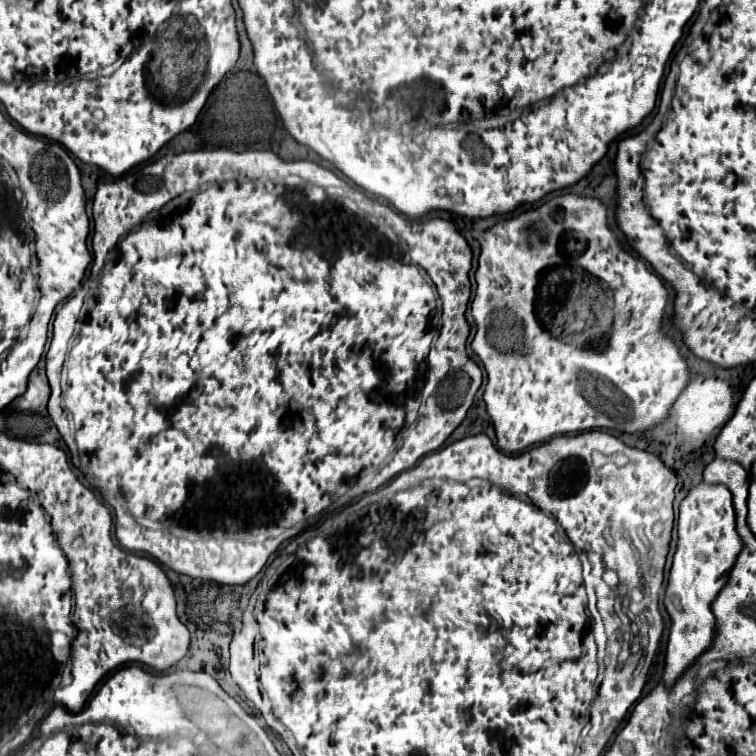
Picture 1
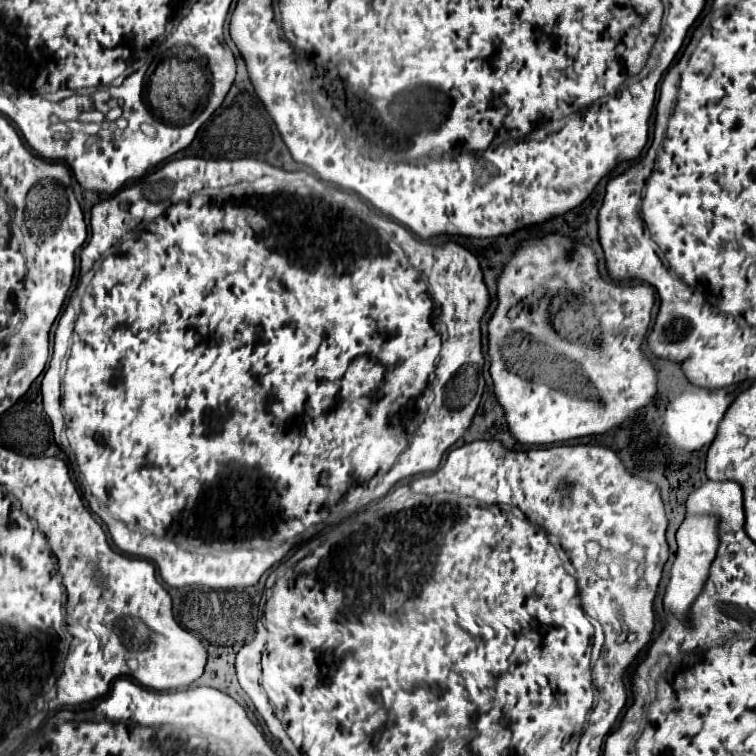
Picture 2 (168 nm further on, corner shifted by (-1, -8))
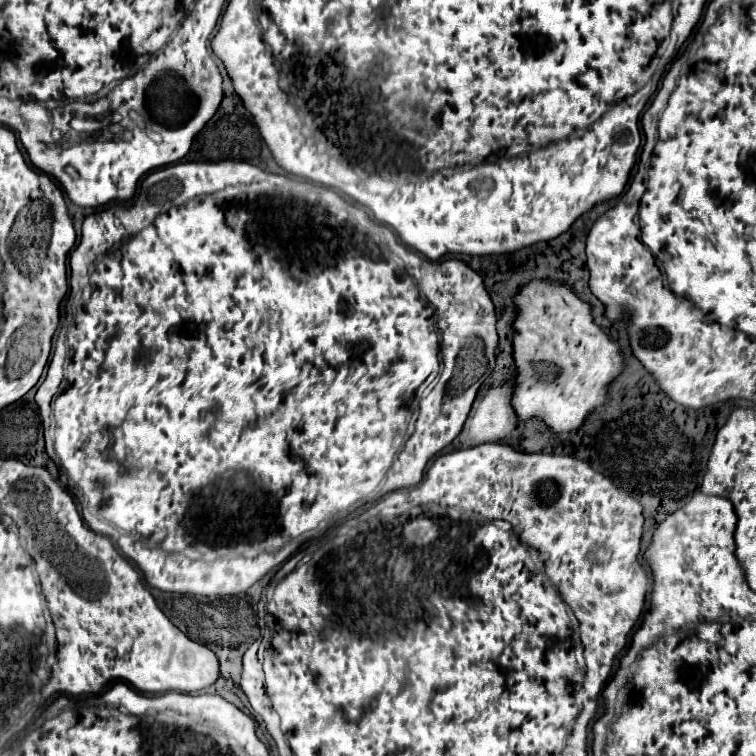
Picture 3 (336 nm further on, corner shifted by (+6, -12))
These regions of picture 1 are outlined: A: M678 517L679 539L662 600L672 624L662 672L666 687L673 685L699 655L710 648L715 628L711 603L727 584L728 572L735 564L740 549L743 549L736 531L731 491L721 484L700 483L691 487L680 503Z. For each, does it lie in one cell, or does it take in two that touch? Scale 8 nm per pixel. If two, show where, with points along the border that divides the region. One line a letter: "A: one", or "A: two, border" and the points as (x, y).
A: one

